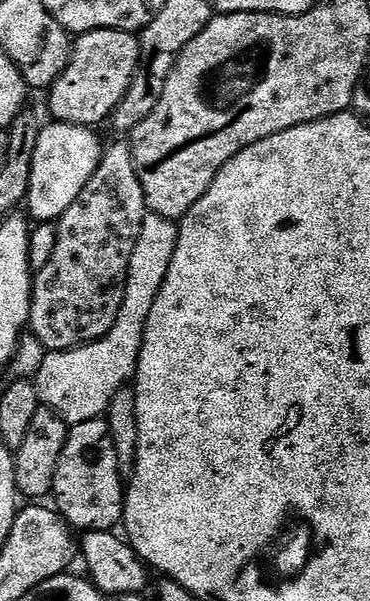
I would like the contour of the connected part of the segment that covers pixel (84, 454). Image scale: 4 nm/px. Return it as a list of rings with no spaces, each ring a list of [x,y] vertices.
[[[105,417],[84,420],[70,426],[70,435],[64,444],[64,452],[60,452],[60,464],[56,464],[56,480],[52,491],[53,505],[59,515],[65,518],[71,527],[79,531],[114,530],[122,521],[124,505],[124,475],[118,467],[114,434],[110,431],[109,421]]]

